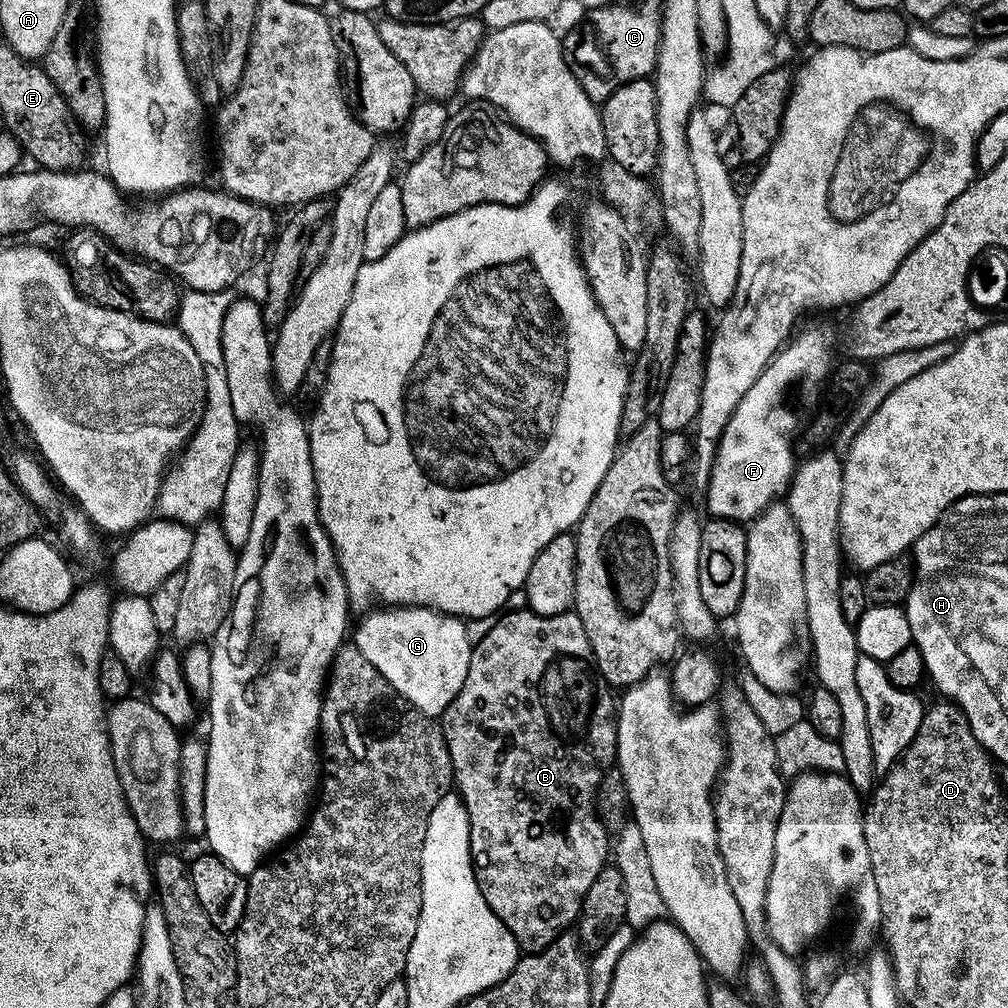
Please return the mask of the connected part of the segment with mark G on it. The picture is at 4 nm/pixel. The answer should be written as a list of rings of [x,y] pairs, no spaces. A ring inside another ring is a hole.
[[[380,606],[369,611],[368,616],[356,628],[354,643],[358,650],[422,714],[439,718],[444,715],[446,706],[454,702],[463,682],[466,682],[466,670],[470,670],[470,654],[472,643],[467,640],[465,621],[458,616],[446,616],[434,608],[418,608],[415,606]]]

